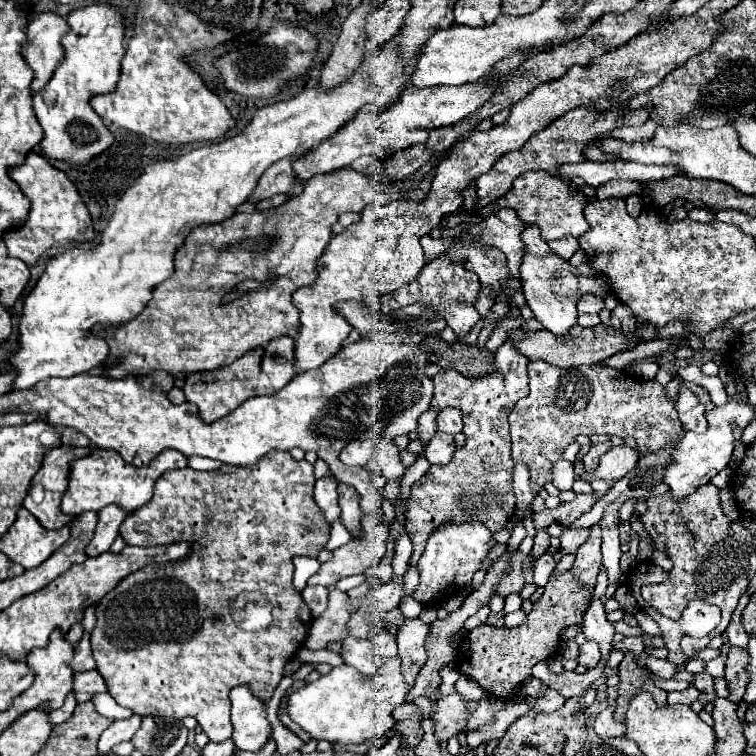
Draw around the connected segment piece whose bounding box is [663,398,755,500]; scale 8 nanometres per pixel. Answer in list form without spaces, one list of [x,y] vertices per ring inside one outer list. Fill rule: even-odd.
[[[733,398],[725,406],[713,408],[711,412],[707,412],[707,422],[709,422],[707,432],[703,432],[703,434],[685,432],[681,442],[671,452],[671,464],[667,466],[667,470],[663,474],[663,482],[669,486],[671,498],[673,500],[681,500],[681,498],[689,496],[699,486],[707,484],[717,472],[721,472],[729,464],[729,460],[731,460],[733,442],[735,442],[733,428],[735,426],[745,428],[753,418],[755,418],[753,408],[749,404],[743,404],[737,398]]]

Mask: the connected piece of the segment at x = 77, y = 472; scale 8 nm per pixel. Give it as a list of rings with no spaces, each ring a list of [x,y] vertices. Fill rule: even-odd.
[[[95,450],[93,454],[79,458],[73,462],[71,466],[71,478],[69,478],[69,490],[63,496],[63,512],[77,518],[83,512],[99,512],[103,506],[109,504],[117,504],[119,508],[133,512],[135,508],[147,504],[153,496],[153,484],[155,480],[173,468],[185,468],[187,460],[185,456],[181,456],[181,452],[173,452],[173,450],[165,450],[161,452],[161,456],[155,456],[155,460],[151,464],[147,464],[145,468],[133,468],[131,464],[123,462],[121,456],[117,456],[117,452],[111,450]]]

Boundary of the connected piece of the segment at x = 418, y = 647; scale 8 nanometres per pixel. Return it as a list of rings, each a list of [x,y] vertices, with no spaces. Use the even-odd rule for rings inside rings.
[[[419,618],[405,620],[403,624],[399,624],[397,646],[399,646],[399,656],[401,656],[401,670],[407,682],[413,682],[419,670],[427,662],[427,654],[425,654],[427,634],[429,634],[429,626],[421,622]]]

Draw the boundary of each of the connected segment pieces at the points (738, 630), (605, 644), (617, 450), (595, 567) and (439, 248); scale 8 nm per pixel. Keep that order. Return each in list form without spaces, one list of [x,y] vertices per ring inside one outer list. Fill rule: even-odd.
[[[729,624],[727,634],[729,634],[729,644],[731,644],[731,646],[737,646],[737,648],[747,648],[749,636],[747,636],[747,632],[743,630],[743,624]]]
[[[601,600],[591,602],[591,606],[585,614],[585,620],[583,620],[583,634],[587,636],[587,640],[595,640],[599,644],[601,660],[607,660],[609,652],[613,650],[611,646],[613,646],[615,628],[607,622],[605,608],[603,608]]]
[[[615,446],[607,454],[601,456],[599,466],[595,472],[579,474],[579,480],[593,482],[593,480],[621,480],[639,460],[639,452],[629,446]]]
[[[593,526],[589,540],[583,546],[579,546],[577,558],[571,570],[581,582],[581,586],[593,588],[597,582],[599,566],[601,566],[601,528]]]
[[[423,236],[420,244],[424,250],[424,254],[428,260],[433,260],[444,254],[452,245],[452,239],[431,238],[431,236]]]

